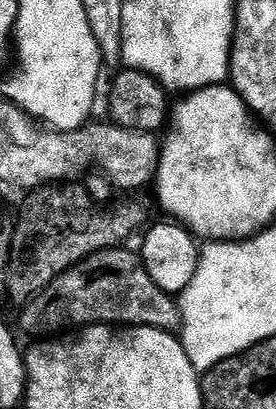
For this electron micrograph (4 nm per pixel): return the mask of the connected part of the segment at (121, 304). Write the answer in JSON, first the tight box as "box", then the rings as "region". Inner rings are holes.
{"box":[22,249,181,336],"region":[[[125,249],[102,250],[66,270],[24,307],[22,328],[29,334],[37,334],[33,336],[57,336],[70,328],[98,324],[150,326],[156,330],[176,331],[181,312],[174,295],[161,291],[145,270],[142,259]]]}

